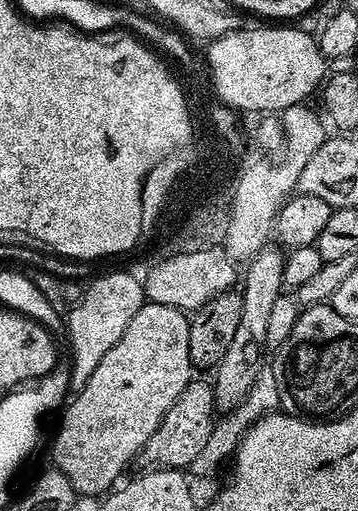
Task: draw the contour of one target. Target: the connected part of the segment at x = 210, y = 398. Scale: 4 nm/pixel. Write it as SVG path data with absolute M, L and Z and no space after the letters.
M191 379L190 385L176 398L172 410L164 414L160 426L146 443L144 456L151 460L151 465L158 468L186 470L200 450L208 446L208 434L212 434L216 423L214 406L214 386L209 379Z

